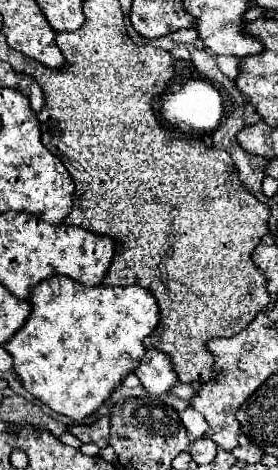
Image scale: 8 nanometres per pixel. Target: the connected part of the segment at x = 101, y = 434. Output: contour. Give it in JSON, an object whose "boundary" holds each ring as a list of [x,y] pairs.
{"boundary":[[[99,418],[93,424],[87,426],[69,426],[67,428],[69,434],[73,434],[75,438],[79,438],[81,442],[93,442],[99,448],[109,446],[109,418]]]}

